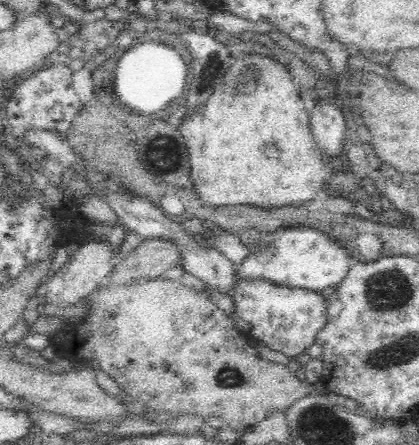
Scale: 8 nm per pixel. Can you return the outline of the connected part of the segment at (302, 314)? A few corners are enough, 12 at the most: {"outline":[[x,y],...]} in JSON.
{"outline":[[235,272],[238,323],[295,358],[324,324],[318,291]]}

